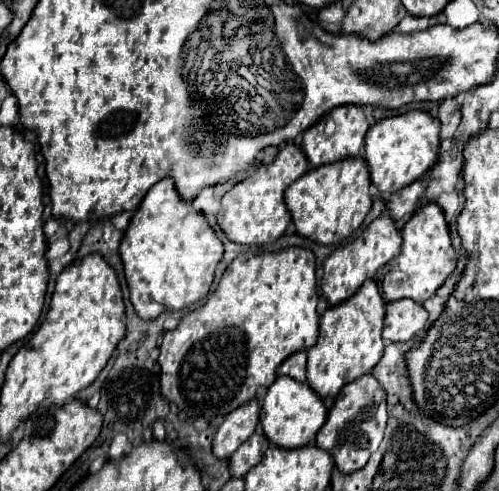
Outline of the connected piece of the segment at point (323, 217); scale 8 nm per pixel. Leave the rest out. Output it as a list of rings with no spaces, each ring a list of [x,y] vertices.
[[[361,157],[337,161],[331,165],[323,165],[307,171],[301,179],[297,179],[285,191],[287,211],[293,217],[295,233],[299,237],[311,239],[319,245],[335,245],[343,239],[351,237],[365,219],[371,209],[371,181],[367,175],[367,163]]]

